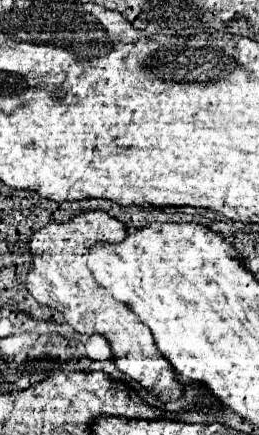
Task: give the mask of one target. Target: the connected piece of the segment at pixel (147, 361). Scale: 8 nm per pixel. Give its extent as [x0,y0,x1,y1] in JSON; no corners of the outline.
[26,211,182,403]

